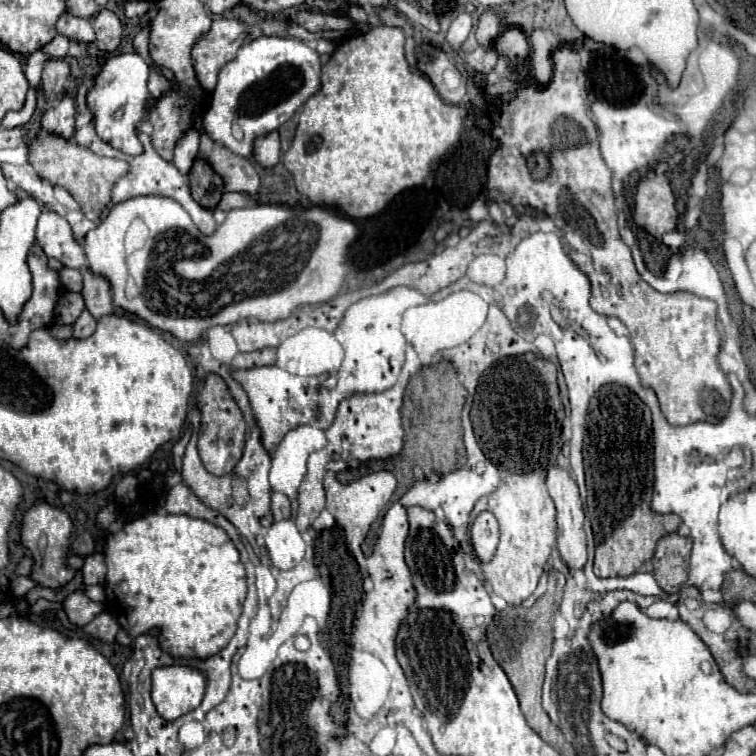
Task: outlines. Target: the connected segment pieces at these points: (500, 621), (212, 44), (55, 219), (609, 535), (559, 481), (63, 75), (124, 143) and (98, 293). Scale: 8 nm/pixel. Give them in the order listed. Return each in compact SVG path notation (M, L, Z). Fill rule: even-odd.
M541 600L537 604L523 603L529 605L509 606L505 612L497 614L493 618L491 630L487 626L487 642L489 648L493 652L493 658L501 664L501 668L505 670L509 682L515 688L515 694L519 698L523 716L527 720L527 724L547 742L551 744L557 752L565 754L569 750L565 736L561 734L561 730L549 720L547 712L541 706L541 686L543 686L543 678L545 678L545 662L551 654L551 644L553 644L553 630L551 630L551 616L553 612L549 608L555 608L555 604L559 604L559 600Z
M233 18L213 20L209 32L203 34L191 50L195 76L201 88L205 88L207 92L215 88L219 70L229 60L233 60L245 36L247 36L247 26L243 22Z
M43 208L37 222L37 240L49 258L57 258L63 266L85 268L87 258L81 244L73 238L69 222L57 212Z
M609 384L603 386L595 402L591 404L591 420L587 438L583 442L583 460L587 476L587 516L593 526L597 552L594 557L594 573L601 578L609 576L631 576L645 560L653 558L655 544L659 538L677 532L681 518L675 514L655 514L651 510L653 494L653 430L651 412L643 400L625 386Z
M555 466L547 474L547 490L549 490L549 496L555 504L555 508L557 508L557 548L559 548L559 554L571 570L581 570L587 562L587 540L585 540L585 530L583 530L585 514L583 514L583 504L581 504L577 484L569 476L567 470Z
M65 58L47 60L45 68L43 68L43 82L41 82L43 94L47 98L55 100L59 96L59 92L63 90L67 76L69 76L69 64L65 62Z
M137 52L117 54L103 64L101 72L95 76L93 88L89 88L87 92L87 108L93 114L97 136L103 142L111 144L113 148L131 156L143 152L143 144L137 136L137 126L145 118L149 108L155 104L147 90L147 76L149 76L149 64ZM117 110L123 110L121 118L113 116Z
M85 270L83 274L83 298L87 310L93 314L95 320L99 320L105 314L113 314L113 298L111 298L111 286L109 280L105 282L105 276L93 274L91 270Z

